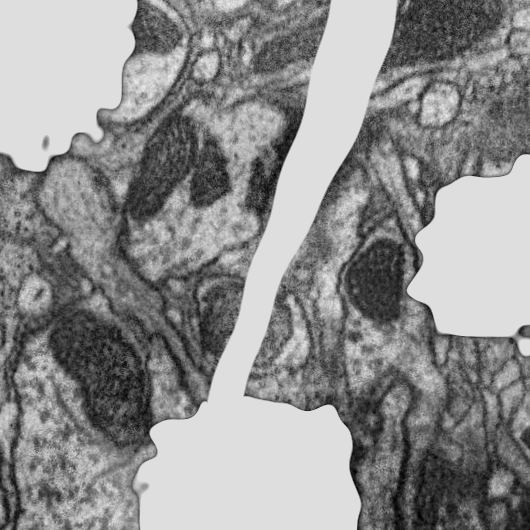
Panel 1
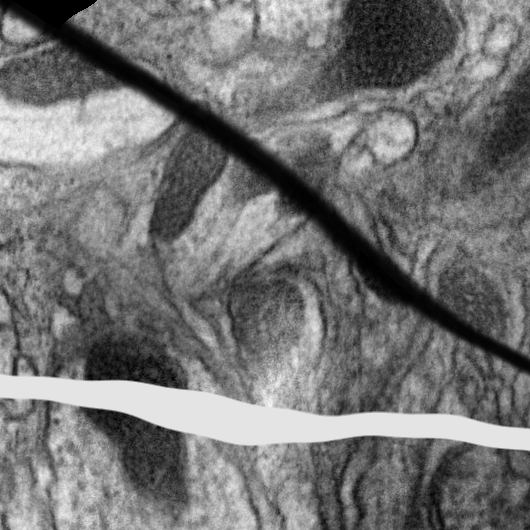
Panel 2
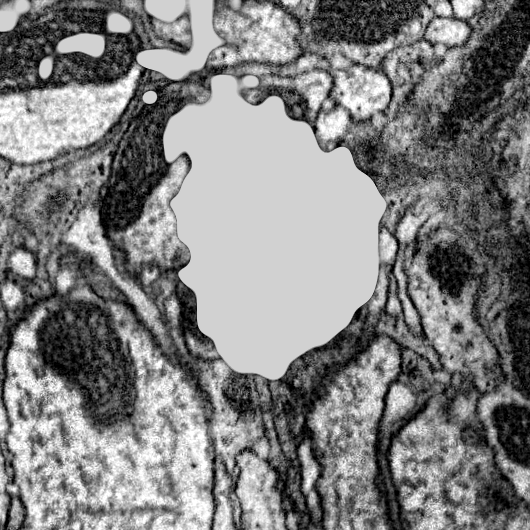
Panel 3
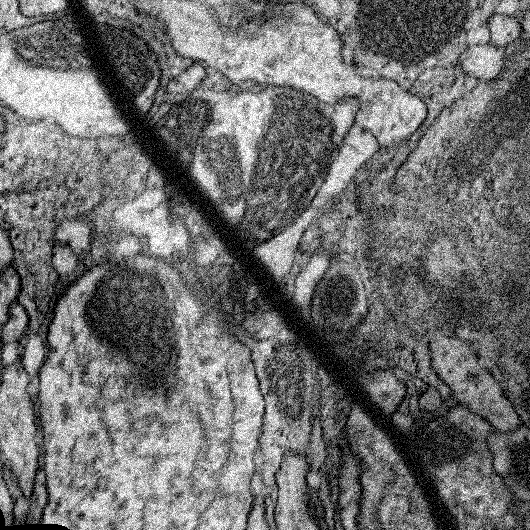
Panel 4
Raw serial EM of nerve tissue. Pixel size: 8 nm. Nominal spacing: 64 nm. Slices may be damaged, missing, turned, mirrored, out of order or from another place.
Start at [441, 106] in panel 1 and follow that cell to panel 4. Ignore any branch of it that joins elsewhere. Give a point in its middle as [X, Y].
[279, 44]

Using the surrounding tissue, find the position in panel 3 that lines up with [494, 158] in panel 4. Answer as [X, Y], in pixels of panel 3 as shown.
[467, 130]

